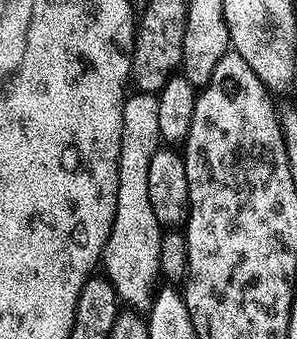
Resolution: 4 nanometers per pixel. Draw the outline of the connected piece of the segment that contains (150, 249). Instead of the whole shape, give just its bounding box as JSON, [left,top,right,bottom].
[101,91,165,311]

